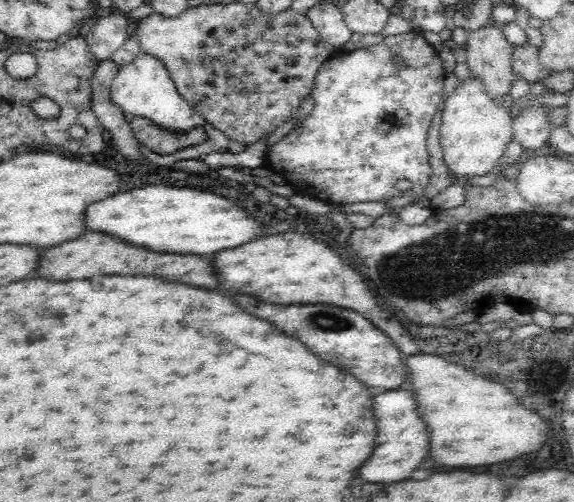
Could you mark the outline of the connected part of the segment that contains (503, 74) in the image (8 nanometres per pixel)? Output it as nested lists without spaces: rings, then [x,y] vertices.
[[[487,24],[478,30],[468,32],[466,43],[467,66],[470,68],[470,74],[478,76],[485,85],[487,93],[491,99],[502,99],[512,88],[514,81],[514,72],[511,63],[511,56],[515,52],[516,45],[509,43],[507,36],[503,35],[502,28]]]

